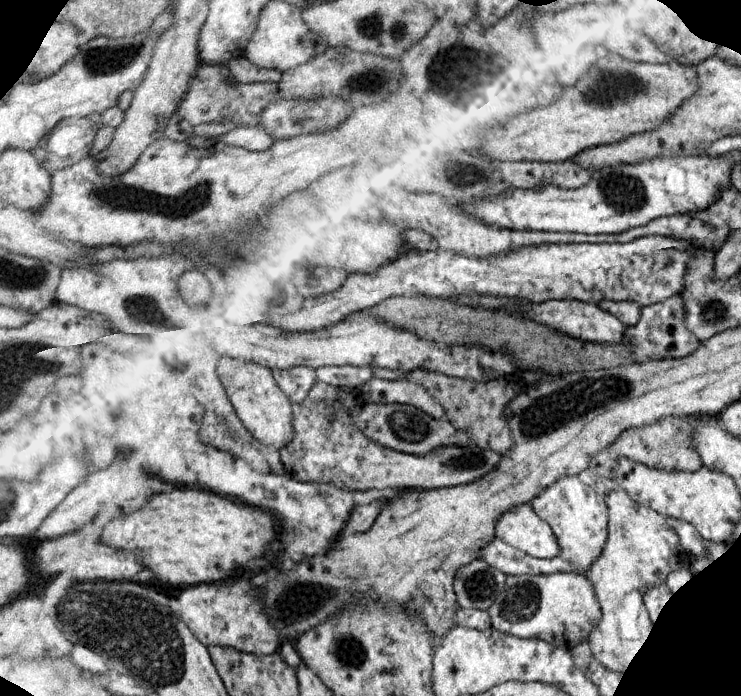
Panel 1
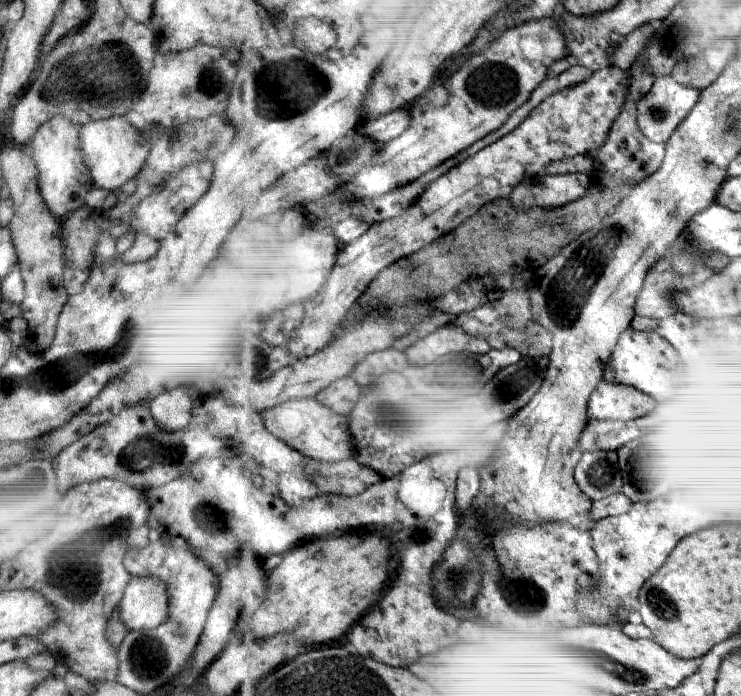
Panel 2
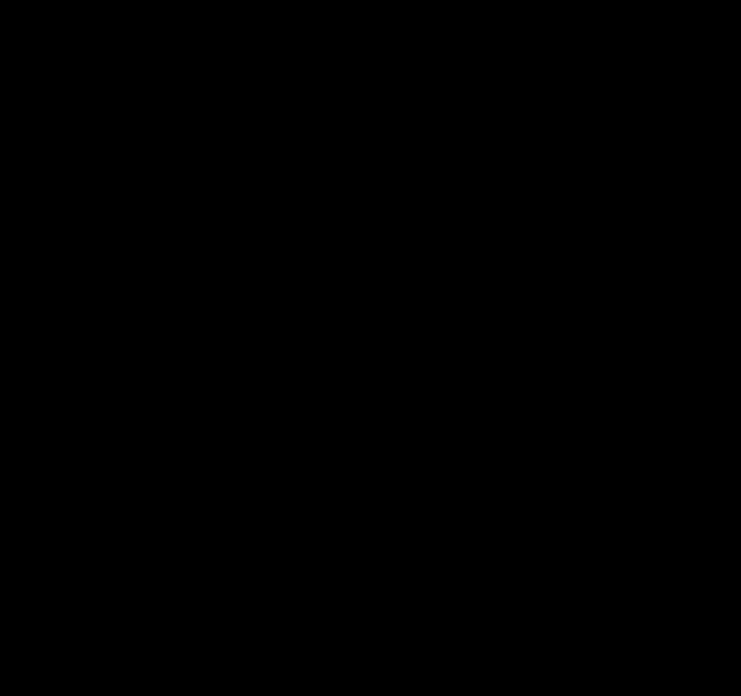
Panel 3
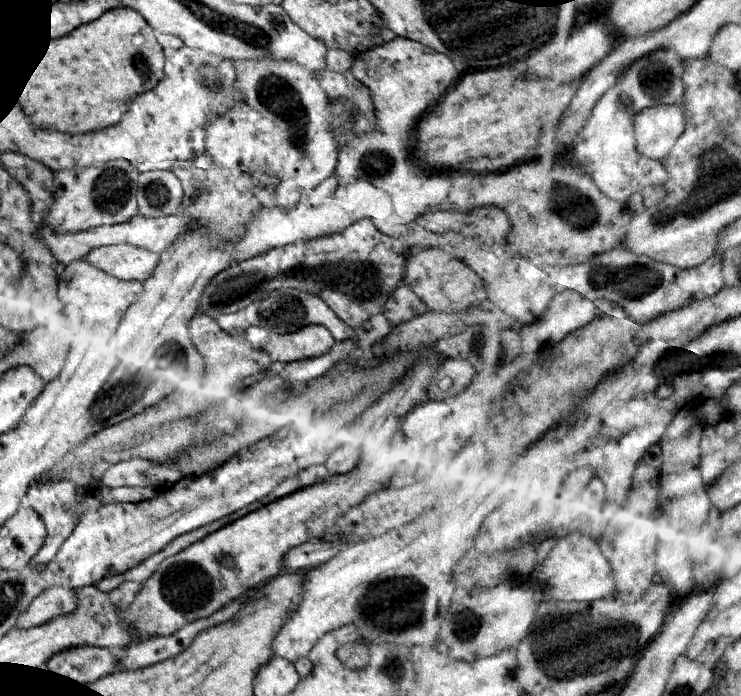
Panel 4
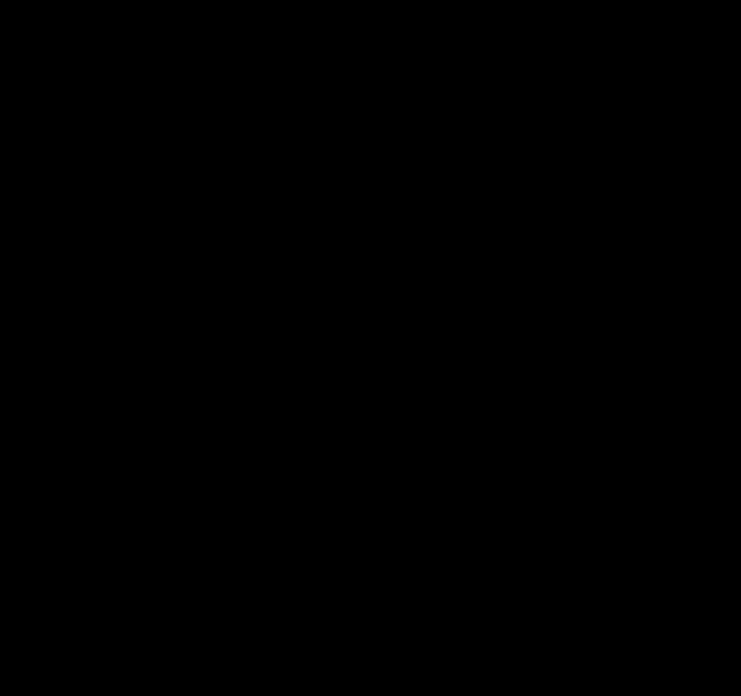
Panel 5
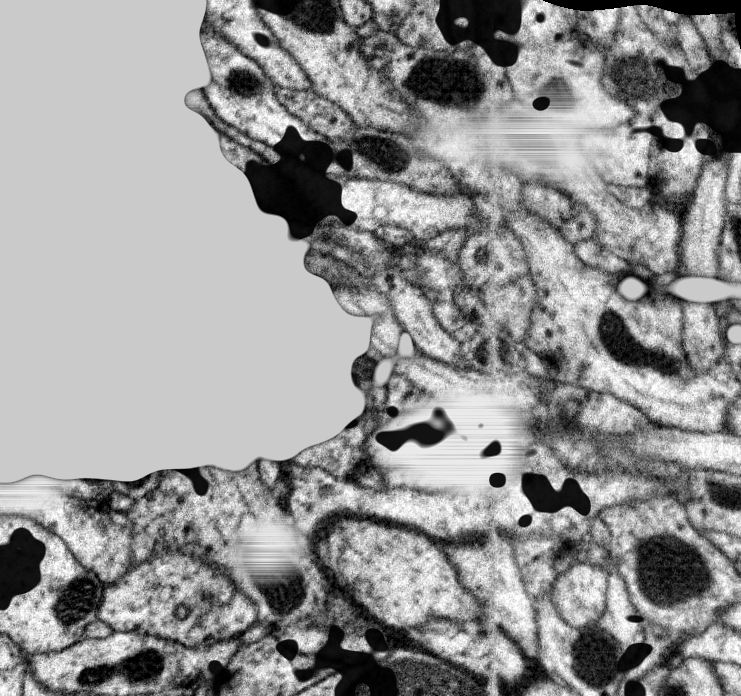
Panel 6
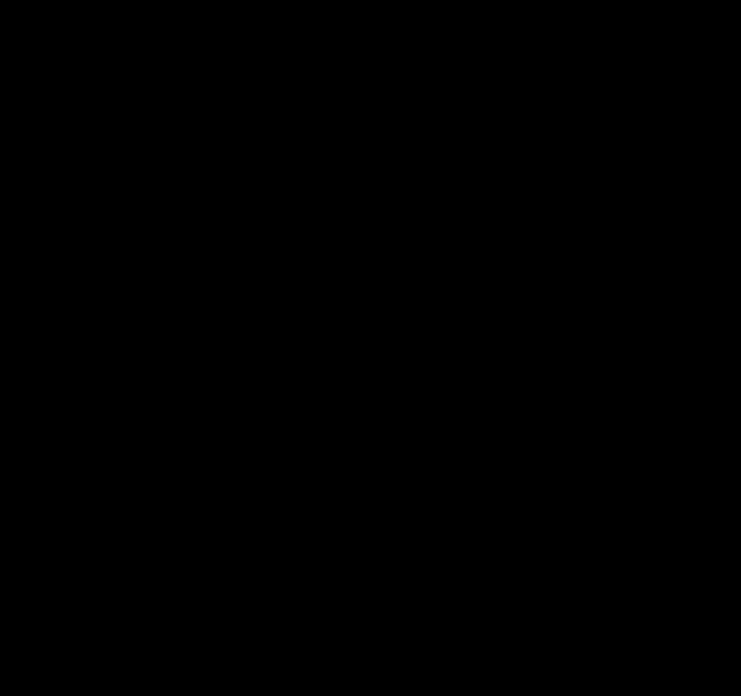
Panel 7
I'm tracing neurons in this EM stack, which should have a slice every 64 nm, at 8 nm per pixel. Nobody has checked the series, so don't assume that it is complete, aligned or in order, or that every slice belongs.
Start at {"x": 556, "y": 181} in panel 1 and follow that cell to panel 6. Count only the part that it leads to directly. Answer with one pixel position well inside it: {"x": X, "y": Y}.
{"x": 330, "y": 120}

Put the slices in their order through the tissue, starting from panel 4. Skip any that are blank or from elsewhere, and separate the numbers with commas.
4, 2, 1, 6

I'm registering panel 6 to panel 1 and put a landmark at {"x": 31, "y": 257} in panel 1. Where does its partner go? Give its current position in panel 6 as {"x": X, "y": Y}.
{"x": 722, "y": 469}

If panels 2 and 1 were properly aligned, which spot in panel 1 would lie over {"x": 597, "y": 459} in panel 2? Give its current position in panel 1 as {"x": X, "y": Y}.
{"x": 481, "y": 571}

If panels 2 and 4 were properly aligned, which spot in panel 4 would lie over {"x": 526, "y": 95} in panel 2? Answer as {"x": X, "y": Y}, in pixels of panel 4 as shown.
{"x": 154, "y": 569}

